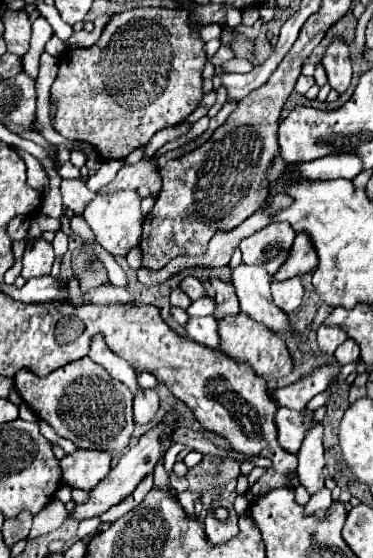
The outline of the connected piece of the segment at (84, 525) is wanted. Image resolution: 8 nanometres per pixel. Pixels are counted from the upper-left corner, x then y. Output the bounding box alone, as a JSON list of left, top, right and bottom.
[76,518,99,540]

